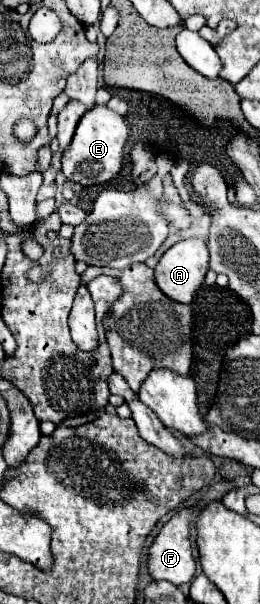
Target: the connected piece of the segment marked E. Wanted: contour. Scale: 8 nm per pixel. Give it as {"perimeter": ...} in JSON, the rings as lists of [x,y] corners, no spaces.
{"perimeter":[[[94,106],[88,110],[78,122],[76,134],[72,138],[72,146],[62,154],[62,172],[68,180],[78,182],[82,186],[104,184],[112,180],[124,164],[124,148],[128,142],[130,130],[126,126],[126,118],[110,110],[108,106]]]}

